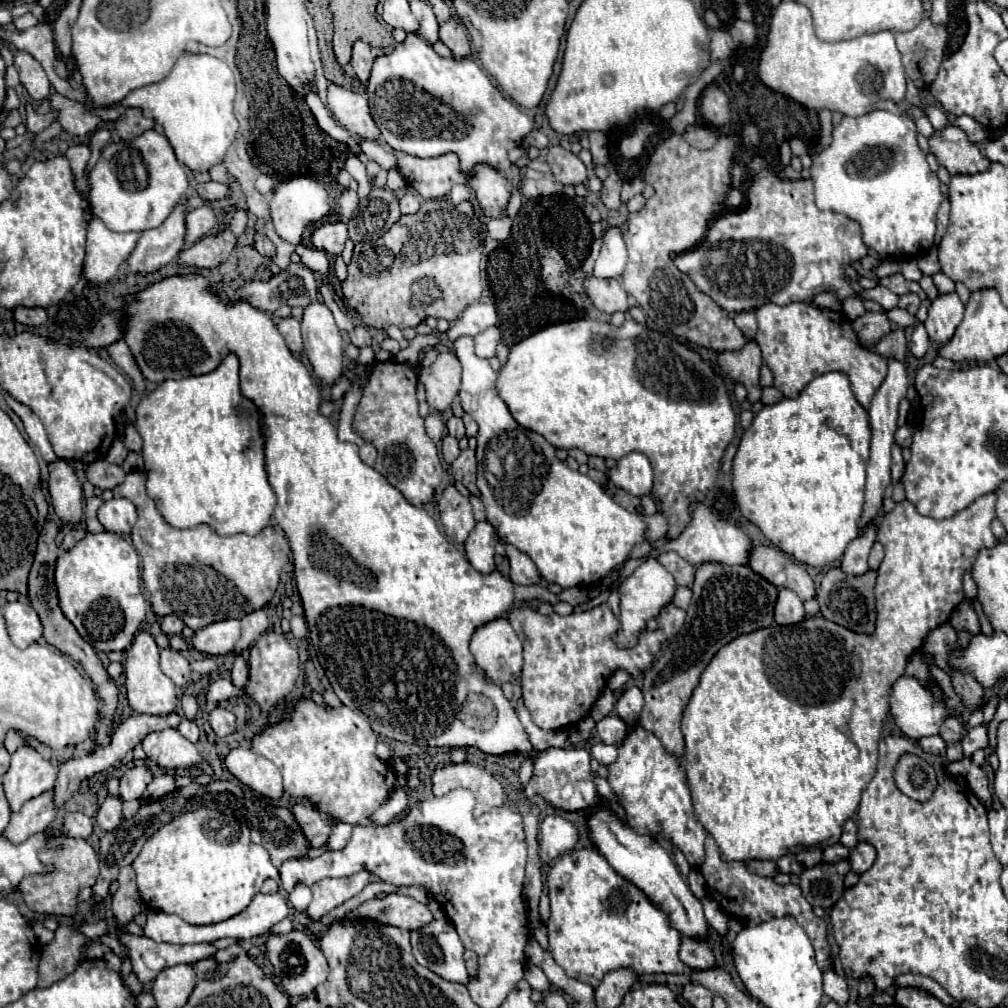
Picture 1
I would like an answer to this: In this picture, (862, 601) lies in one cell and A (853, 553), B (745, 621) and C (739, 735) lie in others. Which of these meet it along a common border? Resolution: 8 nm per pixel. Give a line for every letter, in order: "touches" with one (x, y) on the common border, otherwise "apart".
A: touches (852, 575)
B: apart
C: touches (876, 614)

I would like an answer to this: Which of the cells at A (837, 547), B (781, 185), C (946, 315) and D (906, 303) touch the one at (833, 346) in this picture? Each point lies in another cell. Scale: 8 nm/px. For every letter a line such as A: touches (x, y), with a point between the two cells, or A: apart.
A: touches (828, 372)
B: touches (782, 305)
C: apart
D: apart

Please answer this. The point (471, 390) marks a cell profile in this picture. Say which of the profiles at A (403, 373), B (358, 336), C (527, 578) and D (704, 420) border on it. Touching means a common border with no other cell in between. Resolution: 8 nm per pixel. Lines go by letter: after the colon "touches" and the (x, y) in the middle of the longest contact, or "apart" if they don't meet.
A: apart
B: apart
C: touches (528, 557)
D: touches (515, 419)

